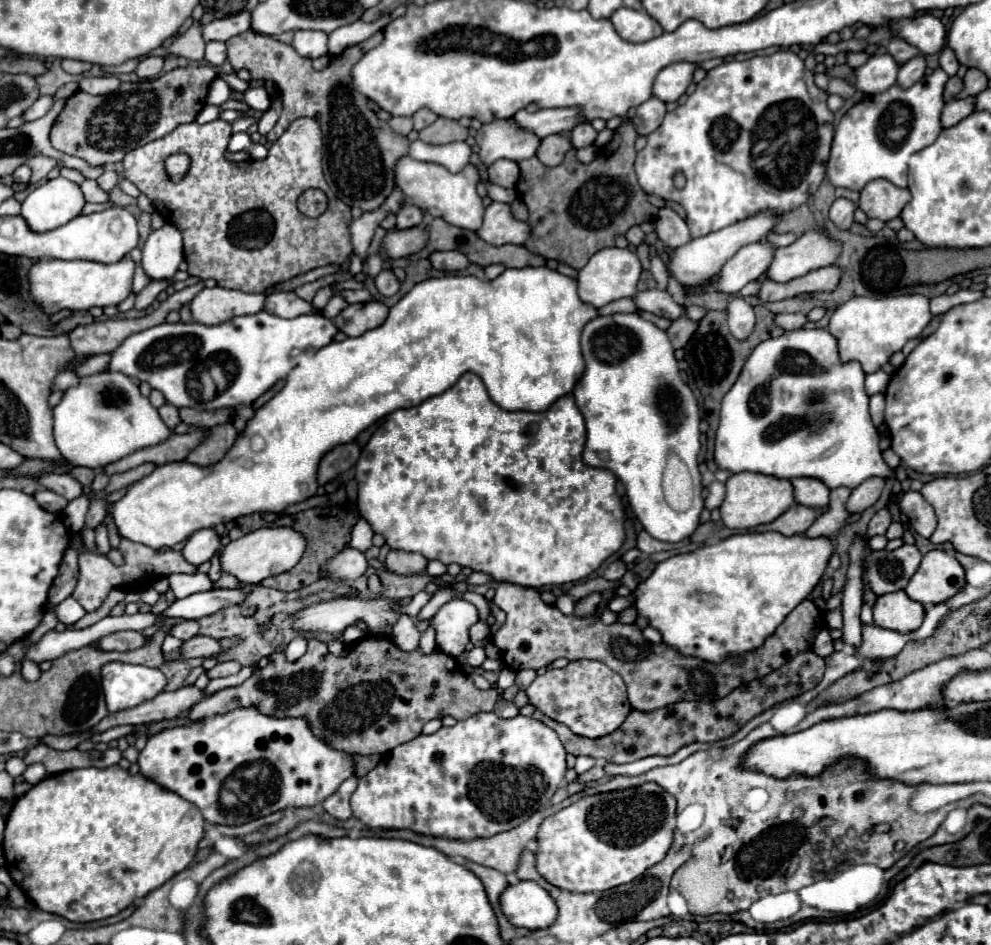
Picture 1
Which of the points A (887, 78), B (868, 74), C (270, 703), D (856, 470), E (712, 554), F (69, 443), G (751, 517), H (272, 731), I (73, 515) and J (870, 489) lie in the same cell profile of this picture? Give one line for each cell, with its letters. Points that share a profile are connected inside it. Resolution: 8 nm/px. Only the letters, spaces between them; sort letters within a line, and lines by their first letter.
A B
C
D
E
F
G
H
I
J

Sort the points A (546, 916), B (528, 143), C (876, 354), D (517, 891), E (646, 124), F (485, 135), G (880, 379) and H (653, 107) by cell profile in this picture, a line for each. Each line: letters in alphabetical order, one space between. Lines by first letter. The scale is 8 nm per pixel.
A D
B F
C
E H
G

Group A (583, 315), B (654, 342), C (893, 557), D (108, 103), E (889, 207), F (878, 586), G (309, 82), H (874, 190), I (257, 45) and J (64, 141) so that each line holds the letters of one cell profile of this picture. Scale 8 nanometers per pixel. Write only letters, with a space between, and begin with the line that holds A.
A
B
C F
D J
E H
G I

